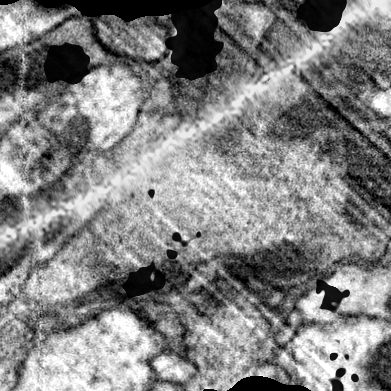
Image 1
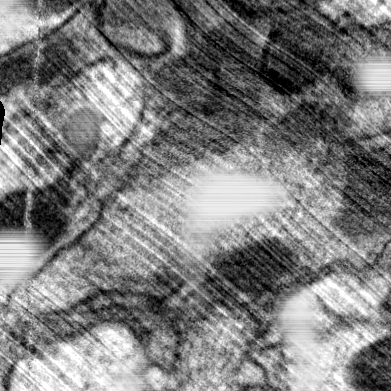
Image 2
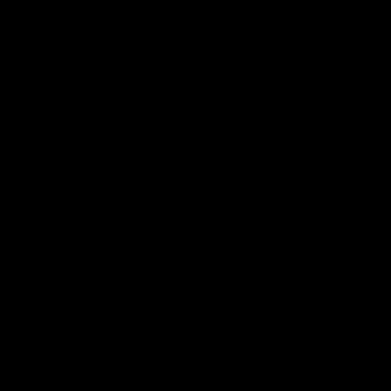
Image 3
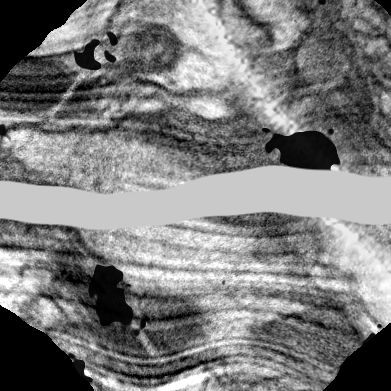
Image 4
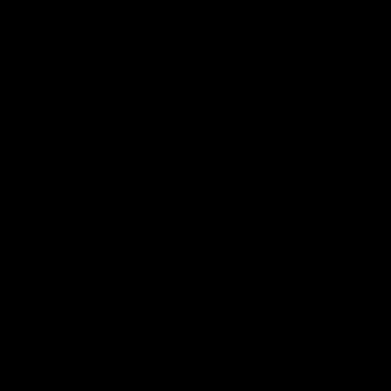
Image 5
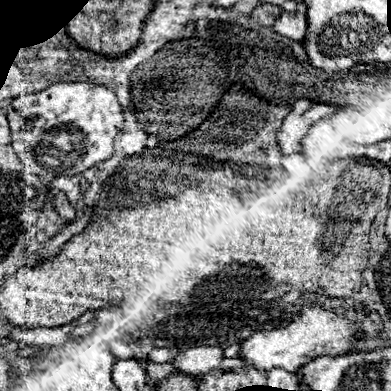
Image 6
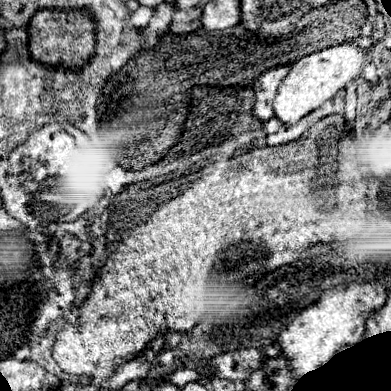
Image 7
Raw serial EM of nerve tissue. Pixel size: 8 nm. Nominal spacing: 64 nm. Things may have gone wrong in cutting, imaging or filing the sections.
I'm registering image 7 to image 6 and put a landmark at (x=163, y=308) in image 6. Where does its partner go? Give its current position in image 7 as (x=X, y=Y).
(x=200, y=316)

